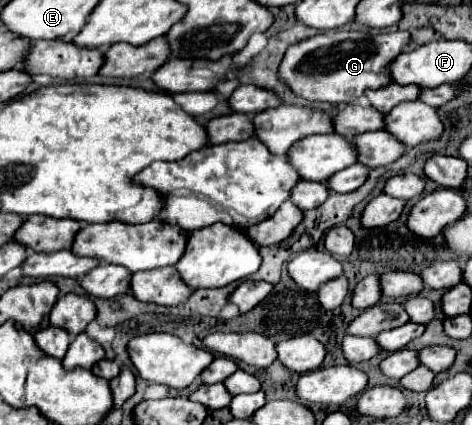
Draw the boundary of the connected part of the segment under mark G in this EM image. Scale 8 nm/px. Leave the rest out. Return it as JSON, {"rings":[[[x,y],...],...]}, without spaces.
{"rings":[[[326,31],[294,43],[286,49],[278,67],[278,79],[290,87],[292,93],[306,101],[320,103],[352,103],[364,95],[366,89],[380,89],[390,83],[386,65],[404,51],[410,43],[408,33],[376,33],[376,31]]]}

